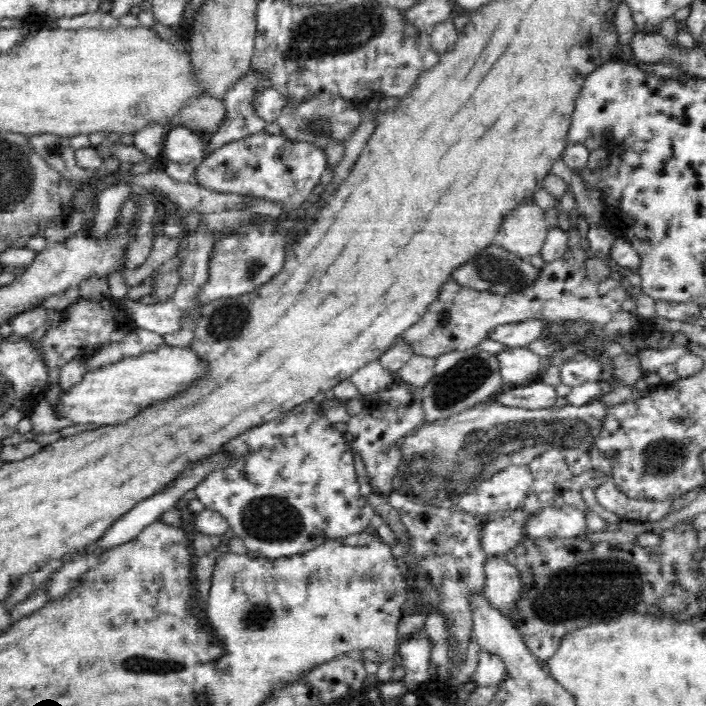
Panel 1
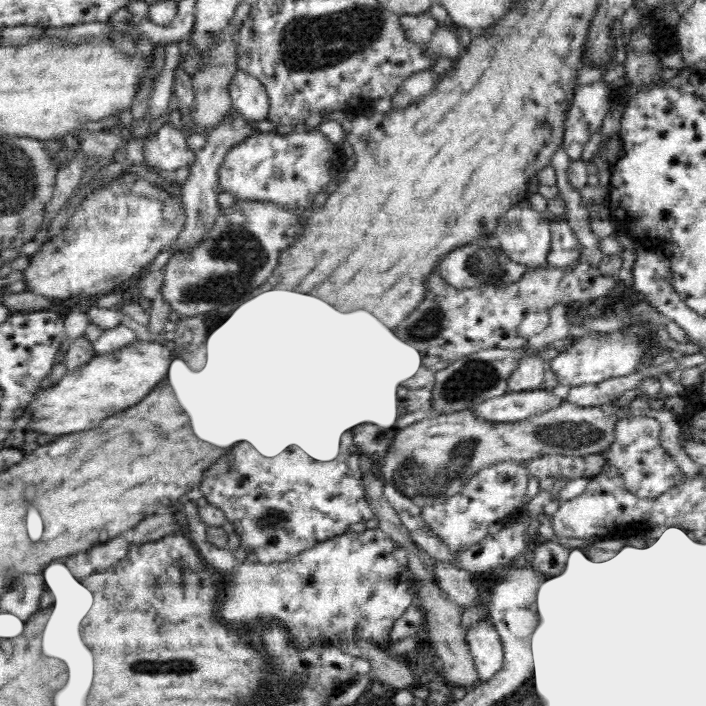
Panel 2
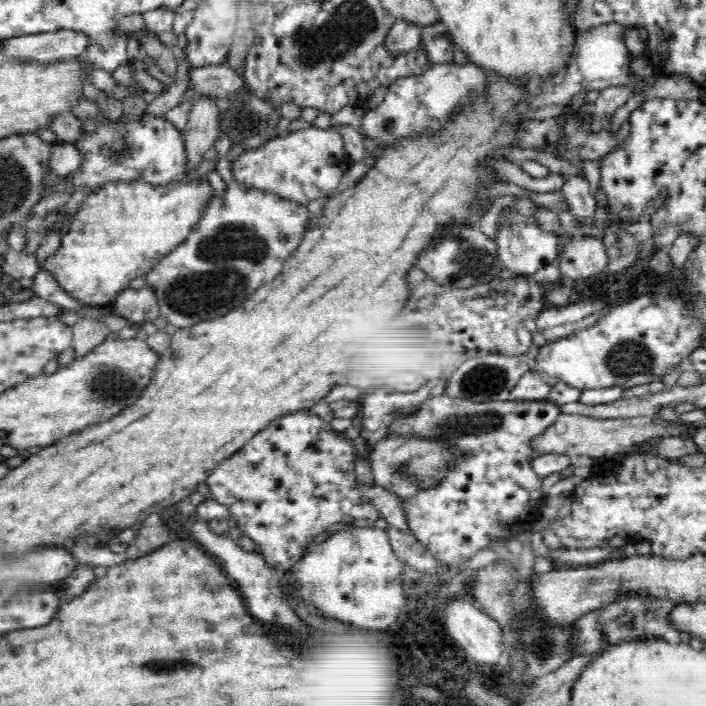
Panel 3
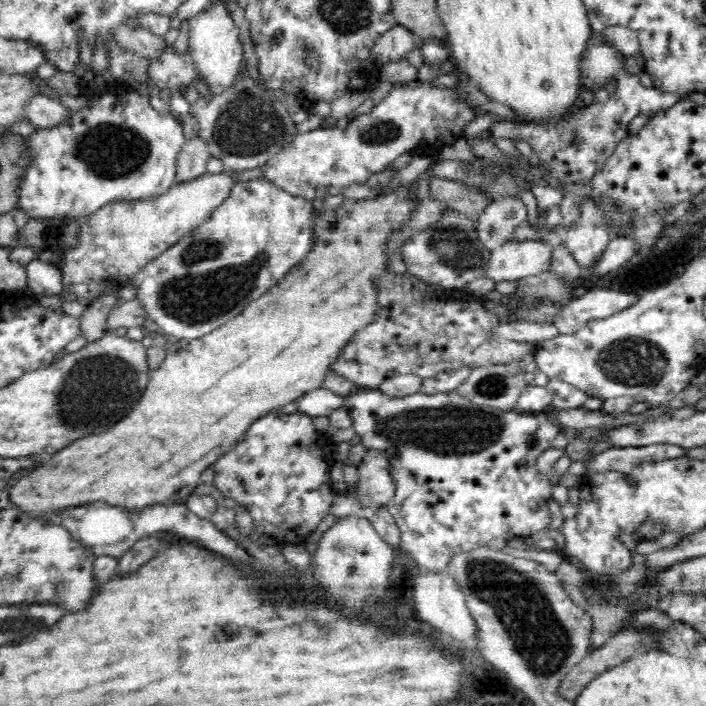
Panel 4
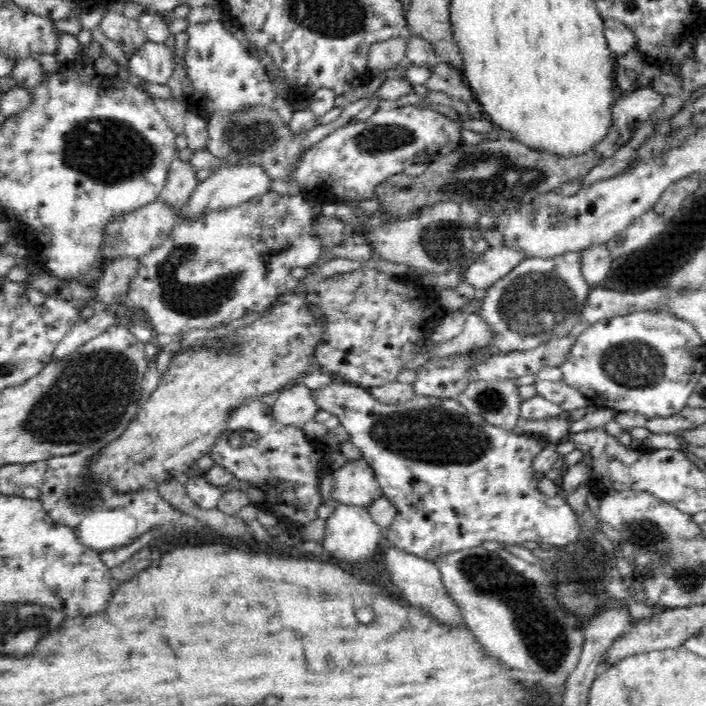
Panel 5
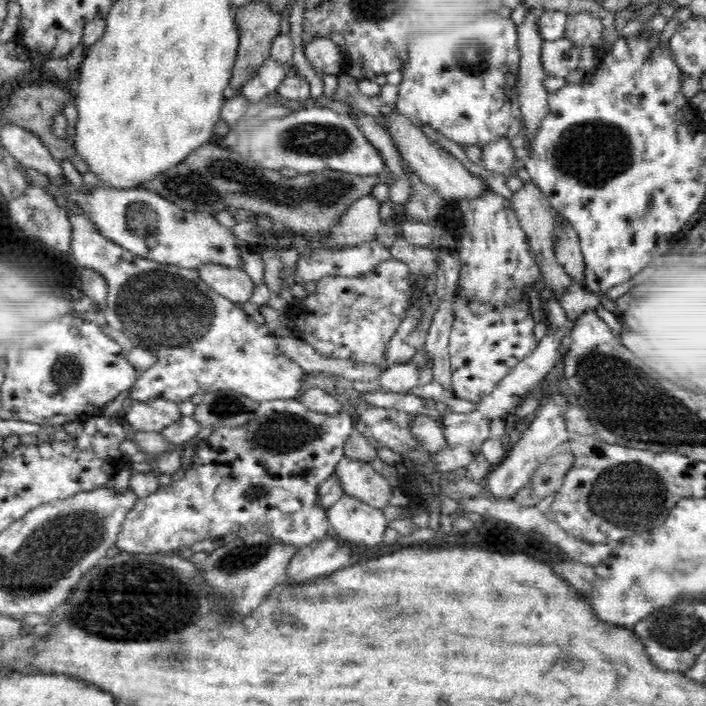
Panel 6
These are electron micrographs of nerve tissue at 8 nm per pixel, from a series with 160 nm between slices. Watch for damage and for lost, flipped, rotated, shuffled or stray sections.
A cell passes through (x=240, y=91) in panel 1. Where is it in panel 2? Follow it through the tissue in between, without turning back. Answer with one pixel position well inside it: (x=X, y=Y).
(x=199, y=193)

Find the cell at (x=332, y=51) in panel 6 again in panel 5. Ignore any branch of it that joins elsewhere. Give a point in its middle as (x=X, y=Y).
(x=388, y=55)

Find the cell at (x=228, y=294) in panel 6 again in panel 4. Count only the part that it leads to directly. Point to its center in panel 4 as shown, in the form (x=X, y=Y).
(x=514, y=260)

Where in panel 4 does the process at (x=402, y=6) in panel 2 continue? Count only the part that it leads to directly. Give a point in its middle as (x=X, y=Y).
(x=415, y=2)

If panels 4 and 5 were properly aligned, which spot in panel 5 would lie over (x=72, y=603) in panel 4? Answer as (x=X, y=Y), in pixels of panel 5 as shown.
(x=70, y=600)

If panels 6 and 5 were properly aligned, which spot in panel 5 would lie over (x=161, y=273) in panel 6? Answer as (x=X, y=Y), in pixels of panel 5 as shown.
(x=539, y=271)

